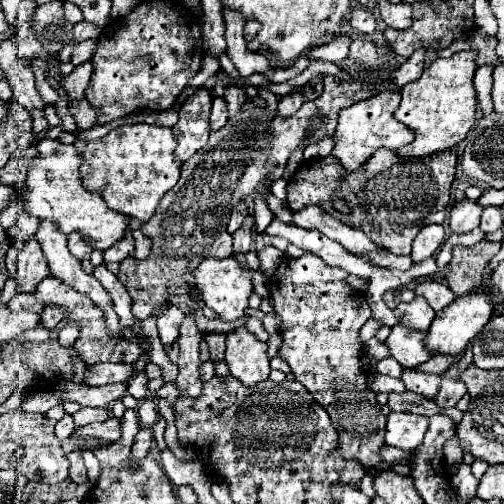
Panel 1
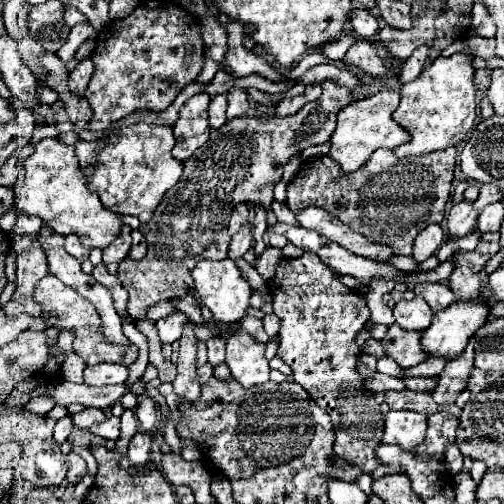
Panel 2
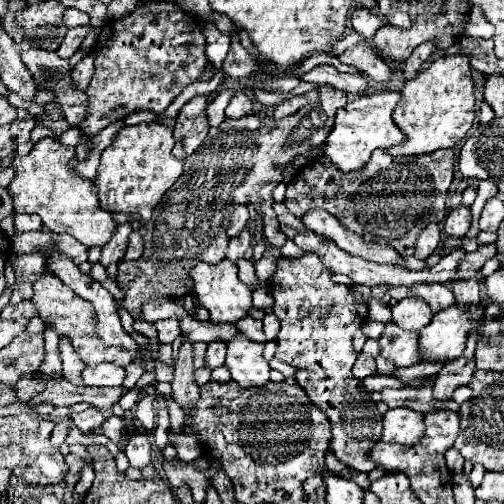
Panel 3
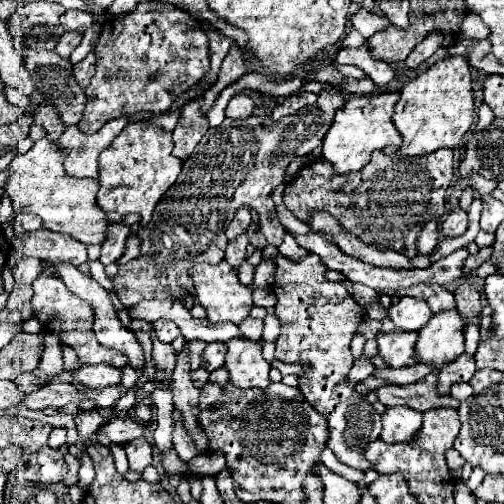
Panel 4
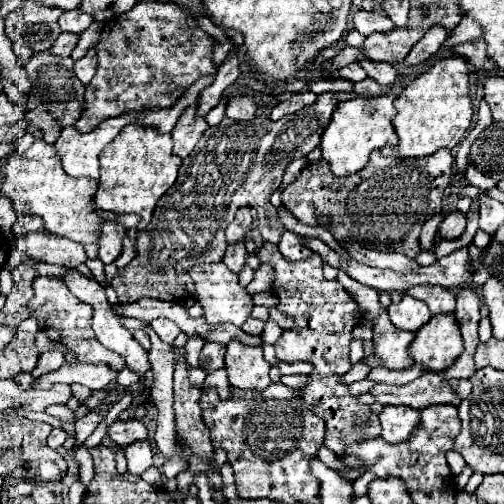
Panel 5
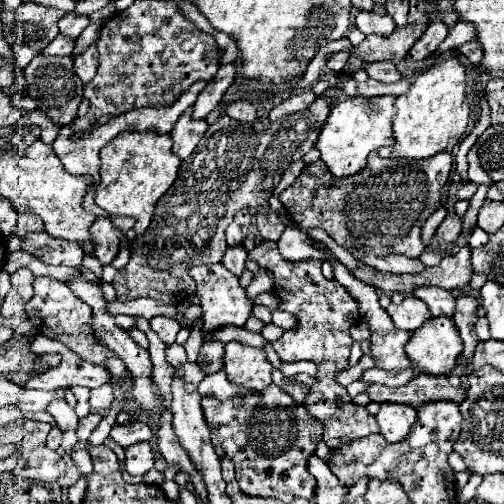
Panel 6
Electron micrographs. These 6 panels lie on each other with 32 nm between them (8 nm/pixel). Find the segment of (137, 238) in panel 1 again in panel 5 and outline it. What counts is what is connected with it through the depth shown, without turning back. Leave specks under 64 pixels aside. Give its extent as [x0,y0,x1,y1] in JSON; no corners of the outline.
[114,238,136,268]

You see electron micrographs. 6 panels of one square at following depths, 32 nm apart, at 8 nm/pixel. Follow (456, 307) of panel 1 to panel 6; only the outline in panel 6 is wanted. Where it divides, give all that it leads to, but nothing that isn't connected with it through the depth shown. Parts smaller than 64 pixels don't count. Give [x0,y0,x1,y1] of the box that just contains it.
[406,318,462,376]

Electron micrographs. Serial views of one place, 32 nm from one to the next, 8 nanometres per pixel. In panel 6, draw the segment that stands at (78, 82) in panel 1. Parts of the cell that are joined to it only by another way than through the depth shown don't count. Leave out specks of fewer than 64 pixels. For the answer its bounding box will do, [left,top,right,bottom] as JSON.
[74,44,98,84]

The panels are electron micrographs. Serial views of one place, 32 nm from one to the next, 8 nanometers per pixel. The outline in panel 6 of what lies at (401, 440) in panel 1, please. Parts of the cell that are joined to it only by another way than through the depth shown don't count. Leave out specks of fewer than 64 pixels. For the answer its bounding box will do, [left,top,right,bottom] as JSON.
[376,402,416,442]

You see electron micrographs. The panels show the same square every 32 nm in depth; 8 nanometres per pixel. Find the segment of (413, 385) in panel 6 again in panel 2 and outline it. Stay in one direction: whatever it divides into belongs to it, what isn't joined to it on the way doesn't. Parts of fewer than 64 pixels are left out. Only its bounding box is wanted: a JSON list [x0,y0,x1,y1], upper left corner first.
[384,390,460,416]

